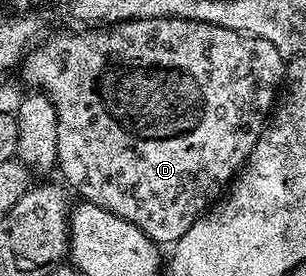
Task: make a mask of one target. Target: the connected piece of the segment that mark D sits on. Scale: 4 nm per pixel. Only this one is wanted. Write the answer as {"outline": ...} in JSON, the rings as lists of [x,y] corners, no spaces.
{"outline":[[[142,18],[141,20],[123,20],[121,24],[111,26],[100,26],[95,30],[76,30],[80,32],[56,32],[40,41],[27,56],[24,57],[19,65],[18,73],[29,85],[32,90],[39,90],[50,98],[50,102],[54,106],[54,110],[58,114],[58,154],[56,162],[58,172],[64,175],[63,183],[67,185],[73,193],[74,191],[80,195],[81,201],[89,204],[97,204],[106,210],[110,210],[110,214],[118,214],[118,218],[126,218],[126,222],[130,222],[134,226],[138,226],[138,230],[142,230],[142,234],[146,234],[151,238],[157,246],[171,246],[176,243],[178,238],[182,238],[182,234],[186,234],[186,230],[190,230],[190,226],[194,226],[194,222],[203,212],[208,211],[210,205],[227,189],[230,181],[235,177],[236,173],[244,166],[249,154],[254,150],[254,146],[258,142],[258,138],[264,132],[264,125],[270,119],[270,113],[273,111],[274,105],[278,100],[278,93],[281,91],[284,82],[284,73],[286,71],[286,57],[278,54],[278,50],[274,50],[274,46],[270,46],[270,42],[266,42],[266,38],[254,38],[246,34],[238,34],[238,30],[230,30],[226,26],[212,26],[210,22],[194,22],[186,18]]]}

